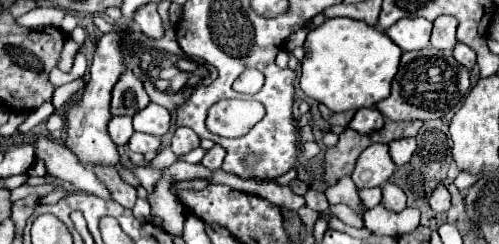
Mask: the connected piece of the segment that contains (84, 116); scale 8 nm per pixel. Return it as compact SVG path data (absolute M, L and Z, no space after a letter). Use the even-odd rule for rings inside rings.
M104 34L98 44L96 44L96 52L94 52L94 60L90 66L90 80L84 86L84 92L80 96L80 100L70 106L66 120L68 120L68 138L66 138L66 146L82 160L82 164L86 166L94 166L94 164L108 164L114 166L120 174L120 178L132 186L138 186L138 180L134 178L132 170L124 168L118 164L118 150L116 144L110 140L106 124L110 120L110 92L112 86L118 82L120 74L124 72L124 62L122 62L122 54L120 54L120 36L118 34Z

